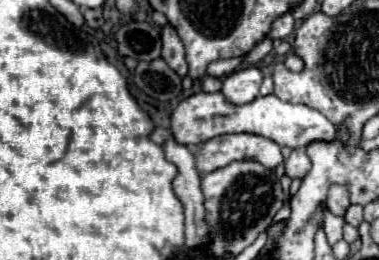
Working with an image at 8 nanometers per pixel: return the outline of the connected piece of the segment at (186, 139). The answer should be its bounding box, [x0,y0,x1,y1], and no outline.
[172,92,336,148]

